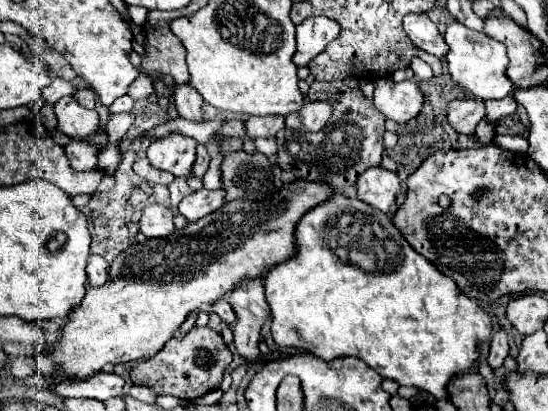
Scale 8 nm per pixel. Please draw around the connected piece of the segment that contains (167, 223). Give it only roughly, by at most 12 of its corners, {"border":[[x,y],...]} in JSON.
{"border":[[161,204],[143,210],[139,226],[147,238],[175,228],[173,212]]}

